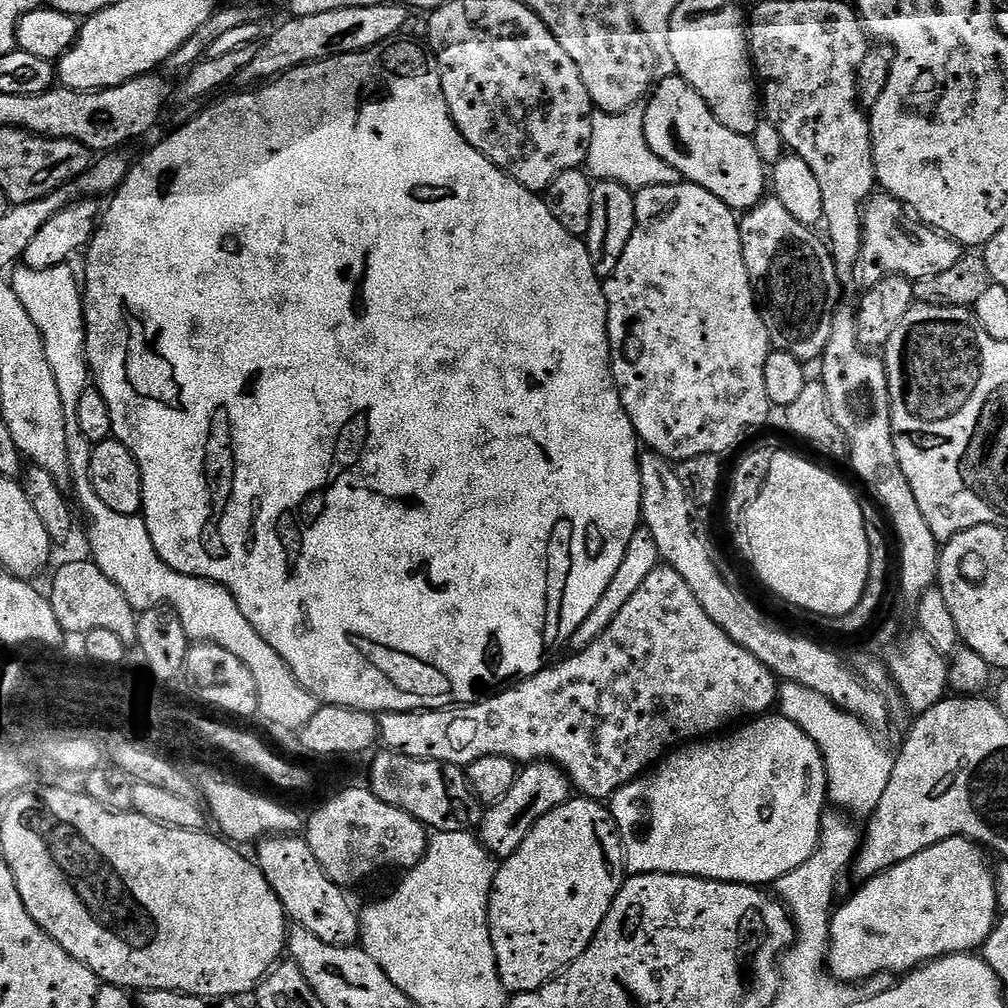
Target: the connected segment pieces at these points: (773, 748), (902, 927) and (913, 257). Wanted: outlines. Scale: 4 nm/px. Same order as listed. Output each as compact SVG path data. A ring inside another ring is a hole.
M765 714L745 724L748 725L738 729L733 736L721 735L719 738L708 738L703 742L692 742L665 755L655 770L649 771L633 783L622 786L610 797L610 811L624 843L624 858L629 873L666 872L673 876L727 880L729 884L772 886L778 878L790 874L790 870L802 866L802 862L806 862L816 853L816 844L820 841L820 819L824 817L828 800L828 775L818 746L814 746L811 738L798 725L779 714Z
M964 836L946 838L946 842L938 842L910 858L906 862L898 862L890 870L878 874L873 880L865 880L859 885L860 889L839 907L833 911L830 917L830 943L828 945L827 967L833 976L841 982L863 982L872 976L881 976L883 972L893 974L907 974L933 960L941 960L944 956L957 954L972 954L983 949L986 938L996 929L998 919L998 905L996 903L996 873L993 865L988 865L985 849L974 840L968 840Z
M880 190L864 205L864 245L860 251L858 277L864 286L882 282L888 276L905 276L913 282L932 279L953 269L965 255L965 249L948 236L923 224L916 213L889 192Z

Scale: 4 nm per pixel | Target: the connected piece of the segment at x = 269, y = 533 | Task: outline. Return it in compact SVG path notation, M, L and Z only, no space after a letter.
M393 38L393 39L391 39L391 40L387 40L387 41L386 41L386 42L382 42L382 43L381 43L381 44L379 44L379 45L378 45L378 46L374 46L374 47L373 47L373 48L368 48L368 49L367 49L367 50L366 50L366 51L364 51L364 52L351 52L351 53L350 53L350 54L346 54L346 55L345 55L345 56L335 56L335 57L334 57L334 58L330 58L330 59L329 59L329 60L319 60L319 61L318 61L318 62L314 62L314 63L313 63L313 64L303 64L303 66L302 66L302 67L301 67L301 68L295 68L295 69L294 69L294 70L290 70L290 71L289 71L289 72L285 72L285 73L284 73L284 75L282 75L282 76L278 76L278 77L276 77L276 79L275 79L275 80L270 80L270 81L267 81L267 82L264 82L264 83L261 83L261 84L260 84L260 85L259 85L259 87L257 87L257 88L256 88L256 89L255 89L255 90L236 90L236 91L240 91L240 92L236 92L236 93L234 93L234 94L233 94L233 96L228 96L228 97L226 97L226 98L225 98L225 100L220 100L220 101L218 101L218 102L217 102L217 104L212 104L212 105L210 105L210 106L209 106L209 108L208 108L208 109L206 109L206 110L205 110L205 112L200 112L200 113L198 113L198 114L197 114L197 116L196 116L196 117L194 117L194 118L193 118L193 120L188 120L188 121L186 121L186 122L185 122L185 124L184 124L184 125L182 125L182 126L181 126L181 128L180 128L180 129L178 129L178 130L177 130L177 132L172 132L172 133L170 133L170 134L169 134L169 136L168 136L168 137L166 137L166 138L165 138L165 140L164 140L164 141L162 141L162 142L161 142L161 144L156 144L156 145L154 145L154 146L153 146L153 148L152 148L152 149L150 149L150 150L149 150L149 152L148 152L148 153L146 153L146 154L145 154L145 156L144 156L144 157L142 157L142 158L141 158L141 160L140 160L140 161L138 161L138 162L137 162L137 164L135 164L135 163L133 163L133 164L132 164L132 165L131 165L131 167L129 167L129 169L128 169L128 173L127 173L127 174L126 174L126 178L125 178L125 179L124 179L124 180L123 180L123 181L122 181L122 182L121 182L121 183L120 183L120 187L119 187L119 188L117 188L117 189L116 189L116 191L115 191L115 192L113 192L113 193L112 193L112 195L111 195L111 197L110 197L110 199L109 199L109 200L108 200L108 201L107 201L107 204L108 204L108 203L109 203L109 204L108 204L108 208L107 208L107 204L106 204L106 207L105 207L105 208L104 208L104 209L103 209L103 212L102 212L102 215L101 215L101 217L100 217L100 223L99 223L99 225L98 225L98 227L97 227L97 230L96 230L96 233L95 233L95 234L93 234L93 236L92 236L92 243L91 243L91 244L89 244L89 245L88 245L88 247L87 247L87 249L86 249L86 257L87 257L87 256L88 256L88 261L86 261L86 262L85 262L85 264L84 264L84 276L83 276L83 272L82 272L82 295L83 295L83 297L84 297L84 325L85 325L85 326L86 326L86 358L87 358L87 359L88 359L88 367L89 367L89 369L90 369L90 376L91 376L91 379L92 379L92 380L93 380L93 381L94 381L94 386L95 386L95 388L96 388L96 389L97 389L97 390L98 390L98 391L100 391L100 393L101 393L101 394L102 394L102 398L106 398L106 406L110 406L110 422L111 422L111 423L112 423L112 434L113 434L113 437L115 437L115 439L118 439L118 440L121 440L121 441L122 441L122 443L123 443L123 444L125 444L125 446L126 446L126 447L127 447L127 448L128 448L128 449L130 449L130 450L131 450L131 452L132 452L132 453L133 453L133 454L134 454L134 458L135 458L135 459L136 459L136 461L137 461L137 462L138 462L138 466L139 466L139 467L140 467L140 473L141 473L141 474L142 474L142 498L143 498L143 499L144 499L144 507L143 507L143 509L142 509L142 515L143 515L143 517L144 517L144 521L145 521L145 522L146 522L146 530L150 530L150 538L151 538L151 539L152 539L152 541L153 541L153 542L154 542L154 550L158 550L158 554L159 554L159 555L160 555L160 557L161 557L161 558L162 558L162 562L166 562L166 566L170 566L170 567L171 567L171 568L173 568L173 569L174 569L174 570L178 570L178 571L179 571L179 572L181 572L181 573L182 573L182 574L186 574L186 575L187 575L187 576L197 576L197 577L198 577L198 578L202 578L202 579L203 579L203 580L213 580L213 581L214 581L214 582L215 582L215 583L216 583L216 584L220 584L220 585L222 585L222 587L223 587L223 588L224 588L224 589L226 589L226 591L228 591L228 593L229 593L229 594L231 594L231 596L232 596L232 597L233 597L233 598L234 598L234 602L238 602L238 610L242 610L242 614L246 614L246 622L250 622L250 626L254 626L254 630L258 630L258 634L262 634L262 638L266 638L266 642L267 642L267 643L268 643L268 645L270 645L270 646L271 646L271 648L273 648L273 650L274 650L274 651L275 651L275 652L277 652L277 653L278 653L278 655L279 655L279 656L280 656L280 657L281 657L281 658L282 658L282 659L284 659L284 660L285 660L285 662L287 662L287 663L288 663L288 665L289 665L289 666L290 666L290 670L291 670L291 671L292 671L292 673L293 673L293 674L294 674L294 678L298 678L298 682L299 682L299 683L300 683L300 685L302 685L302 687L303 687L303 688L305 688L305 689L306 689L306 690L310 690L310 694L314 694L314 695L315 695L315 696L316 696L316 698L317 698L317 701L319 701L319 703L320 703L320 704L321 704L321 705L324 705L324 706L327 706L327 705L329 705L329 704L333 704L333 705L334 705L334 706L342 706L342 707L343 707L343 708L353 708L353 709L354 709L354 710L358 710L358 711L359 711L359 712L370 712L370 713L373 713L373 714L383 714L383 713L386 713L386 712L423 712L423 711L425 711L425 710L443 710L443 709L446 709L446 708L450 708L450 707L453 707L453 706L463 706L463 705L466 705L466 704L476 704L476 703L478 703L478 702L479 702L479 701L480 701L480 700L483 700L483 699L485 699L485 698L487 698L487 697L489 697L489 696L491 696L491 695L493 695L493 694L495 694L495 693L497 693L497 692L499 692L499 691L501 691L501 689L503 689L503 688L504 688L504 687L505 687L505 686L508 686L508 685L511 685L511 684L512 684L512 683L513 683L513 682L519 682L519 681L522 681L522 680L528 680L528 679L530 679L530 677L531 677L531 676L533 676L533 675L534 675L534 674L538 674L538 673L539 673L539 672L541 672L541 670L543 670L543 669L544 669L544 668L545 668L545 666L546 666L546 665L547 665L547 664L548 664L548 663L549 663L549 660L548 660L548 652L552 652L552 651L554 651L554 650L555 650L555 648L556 648L556 647L558 647L558 646L559 646L559 644L562 644L562 646L564 646L564 645L567 645L567 644L568 644L568 643L569 643L569 640L570 640L570 639L571 639L571 637L572 637L572 636L573 636L573 635L574 635L574 634L575 634L575 632L576 632L576 631L577 631L577 630L578 630L578 628L579 628L579 627L580 627L580 626L582 626L582 622L586 622L586 618L587 618L587 616L588 616L588 615L589 615L589 614L590 614L590 612L591 612L591 611L592 611L592 610L594 610L594 606L598 606L598 598L602 598L602 594L606 594L606 586L610 586L610 578L614 578L614 574L615 574L615 573L616 573L616 571L617 571L617 570L618 570L618 566L622 566L622 558L623 558L623 557L624 557L624 555L625 555L625 554L626 554L626 546L630 546L630 538L634 538L634 534L635 534L635 533L636 533L636 530L637 530L637 528L639 528L639 527L641 527L641 524L642 524L642 513L641 513L641 510L640 510L640 503L641 503L641 502L642 502L642 486L641 486L641 485L640 485L640 461L639 461L639 459L640 459L640 453L641 453L641 451L642 451L642 448L641 448L641 445L640 445L640 444L639 444L639 443L638 443L638 437L637 437L637 435L636 435L636 431L635 431L635 430L634 430L634 426L633 426L633 425L632 425L632 423L631 423L631 422L630 422L630 418L629 418L629 417L628 417L628 415L627 415L627 414L626 414L626 410L625 410L625 409L624 409L624 407L623 407L623 406L622 406L622 398L621 398L621 397L620 397L620 390L619 390L619 388L617 388L617 387L616 387L616 379L614 379L614 378L613 378L613 376L612 376L612 347L611 347L611 346L610 346L610 342L609 342L609 341L608 341L608 303L607 303L607 302L606 302L606 298L605 298L605 297L604 297L604 285L603 285L603 283L602 283L602 280L601 280L601 277L599 277L599 276L597 276L597 275L596 275L596 271L595 271L595 270L594 270L594 262L590 262L590 254L589 254L589 253L588 253L588 245L587 245L587 243L585 243L585 241L584 241L584 240L583 240L583 239L581 239L581 237L579 237L579 236L575 236L575 235L574 235L574 234L570 234L570 230L565 230L565 229L564 229L564 228L563 228L563 227L562 227L562 225L561 225L561 224L559 224L559 222L558 222L558 218L554 218L554 214L550 214L550 206L546 206L546 202L545 202L545 201L544 201L544 197L543 197L543 195L540 195L540 194L537 194L537 193L534 193L534 192L531 192L531 190L529 190L529 188L527 188L527 187L526 187L526 186L522 186L522 185L521 185L521 184L519 184L519 182L517 182L517 180L515 180L515 179L514 179L514 177L513 177L513 176L509 176L509 175L508 175L508 173L506 173L506 172L504 172L504 171L502 171L502 169L501 169L501 168L500 168L500 167L498 167L498 166L497 166L497 164L491 164L491 163L490 163L490 162L489 162L489 160L487 160L487 159L486 159L486 158L485 158L485 156L483 156L483 154L481 154L481 153L480 153L480 152L479 152L479 151L478 151L478 150L474 150L474 146L470 146L470 142L466 142L466 138L465 138L465 137L464 137L464 136L463 136L463 134L461 134L461 132L459 132L459 130L458 130L458 129L456 129L456 124L455 124L455 123L454 123L454 122L453 122L453 120L452 120L452 116L451 116L451 115L450 115L450 113L448 113L448 107L447 107L447 106L446 106L446 98L445 98L445 97L444 97L444 95L443 95L443 94L442 94L442 78L441 78L441 77L440 77L440 68L439 68L439 66L437 66L437 65L436 65L436 62L435 62L435 59L433 59L433 57L432 57L432 56L431 56L431 55L430 55L430 52L429 52L429 49L428 49L428 48L427 48L427 47L425 47L425 45L424 45L424 44L423 44L423 43L420 43L420 44L421 44L421 45L420 45L420 44L415 44L415 42L414 42L414 41L412 41L412 40L404 40L404 39L405 39L405 38Z

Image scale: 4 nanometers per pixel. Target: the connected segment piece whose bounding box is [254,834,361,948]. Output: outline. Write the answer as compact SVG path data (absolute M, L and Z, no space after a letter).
M300 834L266 836L255 845L254 863L270 882L274 894L284 907L284 914L293 925L310 930L322 942L347 948L361 939L360 917L347 900L345 889L338 887L314 858L307 839Z

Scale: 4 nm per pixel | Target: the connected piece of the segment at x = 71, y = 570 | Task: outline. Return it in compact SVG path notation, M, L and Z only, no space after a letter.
M85 558L62 565L52 576L50 599L54 606L54 618L58 618L64 633L72 635L73 632L76 638L80 638L90 630L110 630L116 637L122 638L124 644L135 645L138 613L130 606L126 594L118 590L116 583L102 574L95 560Z

